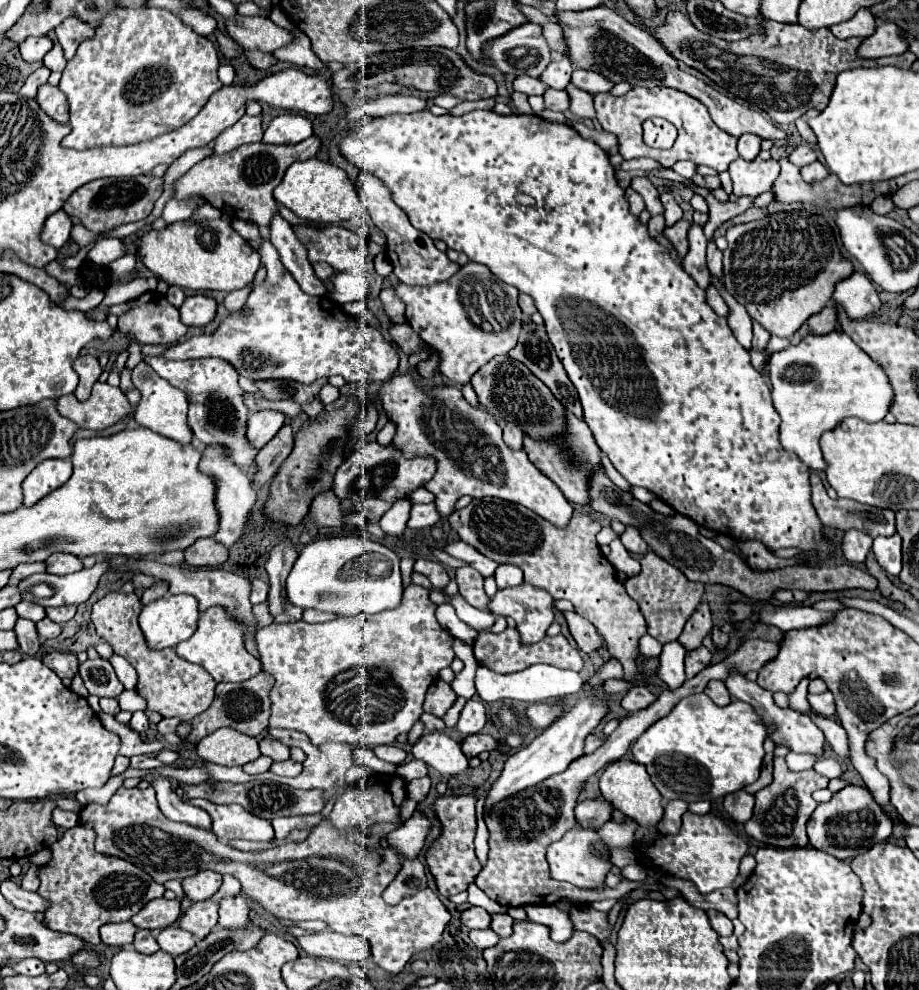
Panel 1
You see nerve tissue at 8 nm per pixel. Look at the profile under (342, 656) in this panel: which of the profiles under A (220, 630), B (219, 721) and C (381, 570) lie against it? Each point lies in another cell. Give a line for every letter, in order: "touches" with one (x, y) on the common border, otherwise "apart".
A: touches (260, 663)
B: touches (269, 695)
C: touches (376, 612)

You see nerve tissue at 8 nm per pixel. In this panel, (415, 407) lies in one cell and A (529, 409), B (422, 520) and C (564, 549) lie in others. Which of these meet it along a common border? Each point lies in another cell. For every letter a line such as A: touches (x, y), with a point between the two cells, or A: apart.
A: touches (489, 412)
B: touches (438, 510)
C: touches (527, 508)

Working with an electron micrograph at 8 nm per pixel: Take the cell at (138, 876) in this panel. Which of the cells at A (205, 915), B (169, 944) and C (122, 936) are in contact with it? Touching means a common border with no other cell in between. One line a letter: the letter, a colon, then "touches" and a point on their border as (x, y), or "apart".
A: apart
B: apart
C: touches (114, 922)

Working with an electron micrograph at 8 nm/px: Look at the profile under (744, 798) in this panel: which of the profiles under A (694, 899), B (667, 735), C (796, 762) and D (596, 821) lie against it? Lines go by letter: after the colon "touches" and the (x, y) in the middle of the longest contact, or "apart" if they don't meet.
A: apart
B: touches (733, 792)
C: apart
D: apart

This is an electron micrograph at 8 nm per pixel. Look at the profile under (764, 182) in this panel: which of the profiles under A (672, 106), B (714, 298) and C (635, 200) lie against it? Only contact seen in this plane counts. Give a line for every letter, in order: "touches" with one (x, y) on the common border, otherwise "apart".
A: touches (731, 162)
B: apart
C: apart

